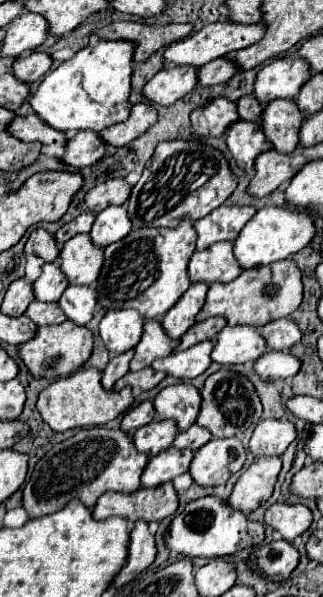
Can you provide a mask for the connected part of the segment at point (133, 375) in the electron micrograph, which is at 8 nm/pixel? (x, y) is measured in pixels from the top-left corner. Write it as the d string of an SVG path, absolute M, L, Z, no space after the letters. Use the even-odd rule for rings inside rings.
M145 367L145 369L141 369L141 371L129 371L127 375L123 375L123 377L115 383L113 389L123 389L123 387L129 385L129 387L133 387L135 393L139 393L139 391L149 391L149 389L153 389L165 375L167 375L165 371L155 371L153 367Z

